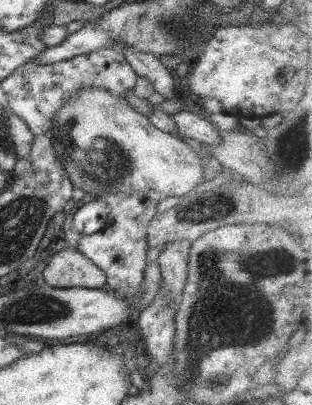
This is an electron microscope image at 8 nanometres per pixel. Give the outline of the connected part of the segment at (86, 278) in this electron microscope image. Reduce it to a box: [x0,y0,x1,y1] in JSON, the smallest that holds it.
[43,248,106,289]

